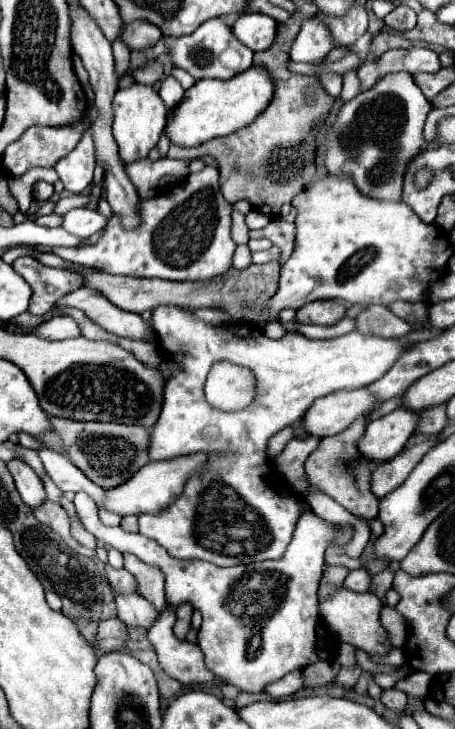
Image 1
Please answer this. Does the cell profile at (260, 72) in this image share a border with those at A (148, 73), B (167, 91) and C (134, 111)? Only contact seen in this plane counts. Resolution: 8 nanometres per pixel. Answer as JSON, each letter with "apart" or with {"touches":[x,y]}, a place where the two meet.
{"A":"apart","B":{"touches":[179,103]},"C":{"touches":[166,122]}}

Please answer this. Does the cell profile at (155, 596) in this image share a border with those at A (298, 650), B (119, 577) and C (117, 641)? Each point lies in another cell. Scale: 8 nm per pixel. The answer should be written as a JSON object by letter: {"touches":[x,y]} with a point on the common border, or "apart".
{"A":{"touches":[155,566]},"B":{"touches":[134,577]},"C":"apart"}

